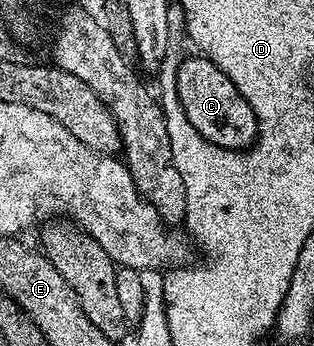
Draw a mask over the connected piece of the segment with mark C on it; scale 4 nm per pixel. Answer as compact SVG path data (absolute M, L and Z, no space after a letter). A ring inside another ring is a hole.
M200 54L192 55L177 68L177 100L186 122L206 140L206 145L236 152L252 148L257 143L255 110L215 62Z

